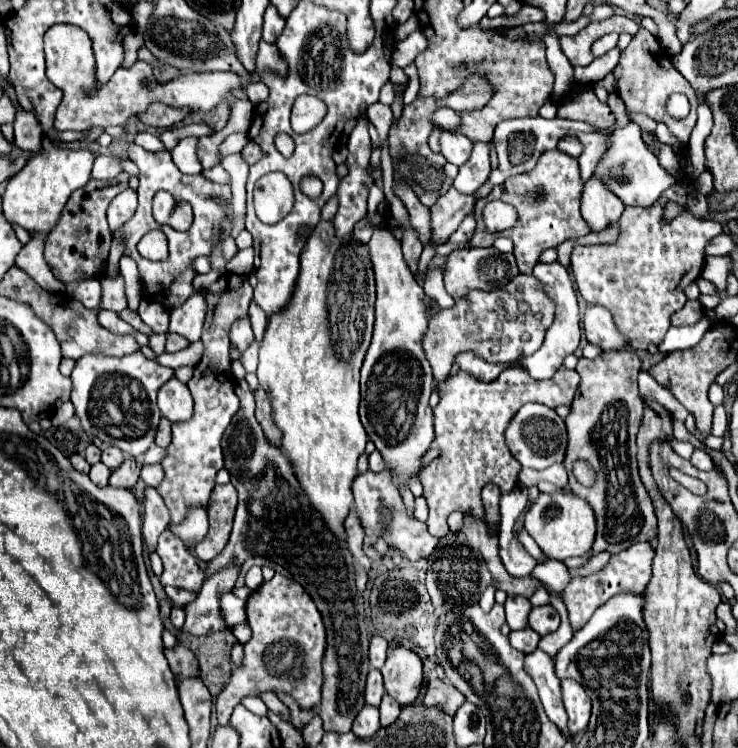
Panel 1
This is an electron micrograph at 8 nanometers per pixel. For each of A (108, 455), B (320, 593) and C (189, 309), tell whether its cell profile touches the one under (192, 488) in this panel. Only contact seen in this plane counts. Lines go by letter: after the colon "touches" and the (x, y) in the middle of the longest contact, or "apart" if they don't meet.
A: apart
B: touches (226, 427)
C: touches (205, 315)

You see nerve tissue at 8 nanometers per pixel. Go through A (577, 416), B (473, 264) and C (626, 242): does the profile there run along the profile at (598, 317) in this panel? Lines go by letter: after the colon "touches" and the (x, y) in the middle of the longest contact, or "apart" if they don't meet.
A: touches (614, 349)
B: apart
C: touches (613, 321)

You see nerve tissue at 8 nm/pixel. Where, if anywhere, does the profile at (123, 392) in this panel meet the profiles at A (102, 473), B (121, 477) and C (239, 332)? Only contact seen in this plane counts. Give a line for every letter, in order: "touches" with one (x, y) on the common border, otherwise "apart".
A: apart
B: touches (133, 456)
C: apart

